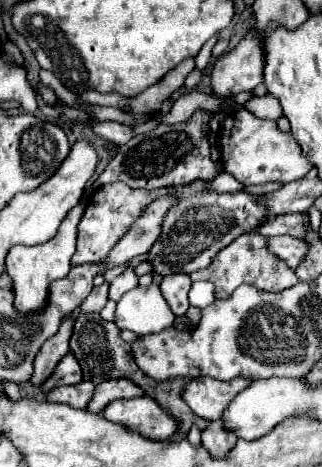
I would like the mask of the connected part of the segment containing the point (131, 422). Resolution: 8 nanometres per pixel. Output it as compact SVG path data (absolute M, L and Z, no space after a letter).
M139 396L131 400L115 400L107 404L101 416L149 440L167 440L173 436L173 432L179 426L179 422L149 396Z

